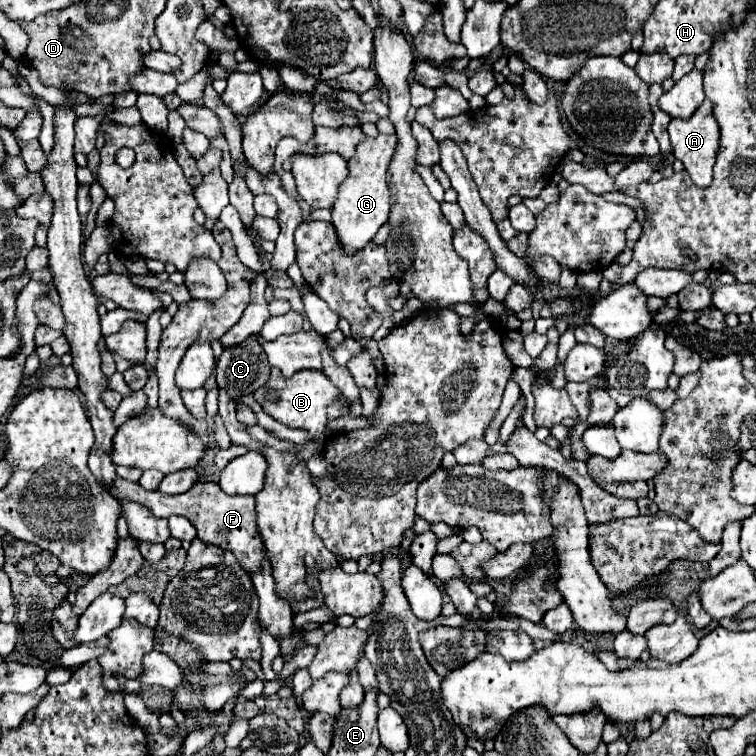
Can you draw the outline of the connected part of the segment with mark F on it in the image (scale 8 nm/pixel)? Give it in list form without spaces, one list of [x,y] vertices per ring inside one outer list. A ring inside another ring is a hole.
[[[117,477],[117,483],[113,485],[111,493],[117,499],[129,499],[129,501],[137,501],[137,503],[145,505],[155,517],[165,517],[165,519],[171,515],[187,517],[195,525],[197,537],[201,541],[205,541],[209,545],[217,545],[221,549],[229,549],[231,553],[235,553],[237,561],[249,575],[261,571],[265,553],[263,553],[259,529],[257,529],[257,511],[255,511],[253,497],[249,497],[249,495],[229,497],[221,491],[221,487],[217,483],[209,483],[209,481],[197,481],[183,495],[161,495],[159,491],[145,491],[145,489],[141,489],[139,483],[131,483],[121,477]]]

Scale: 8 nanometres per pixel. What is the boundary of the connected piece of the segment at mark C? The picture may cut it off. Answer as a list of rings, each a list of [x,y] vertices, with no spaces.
[[[255,335],[243,343],[225,347],[217,363],[217,387],[225,389],[231,399],[255,393],[271,375],[271,365]]]

